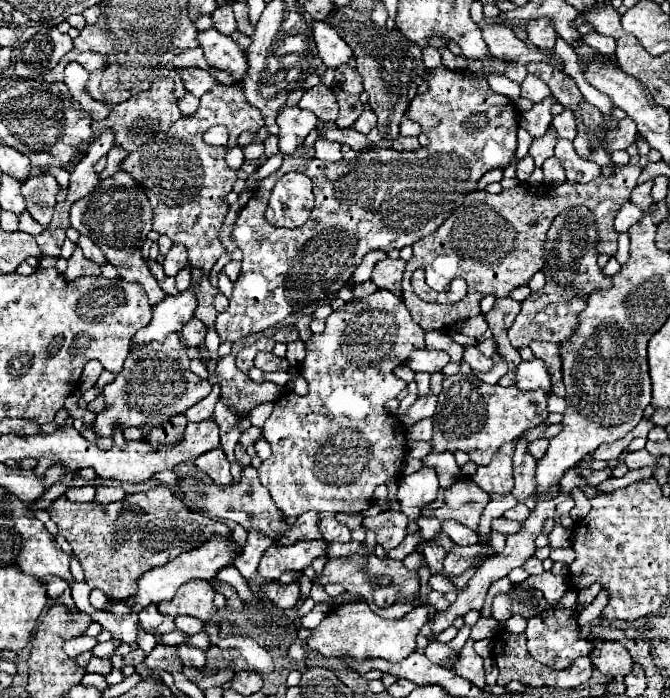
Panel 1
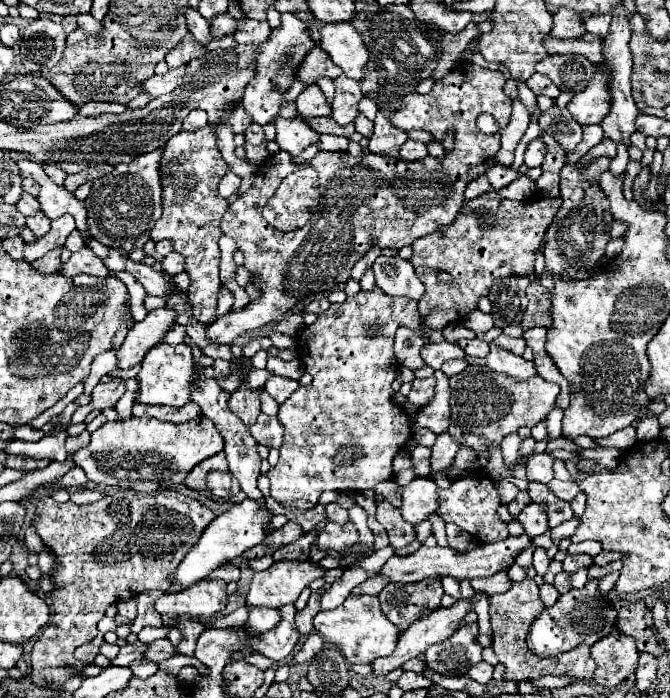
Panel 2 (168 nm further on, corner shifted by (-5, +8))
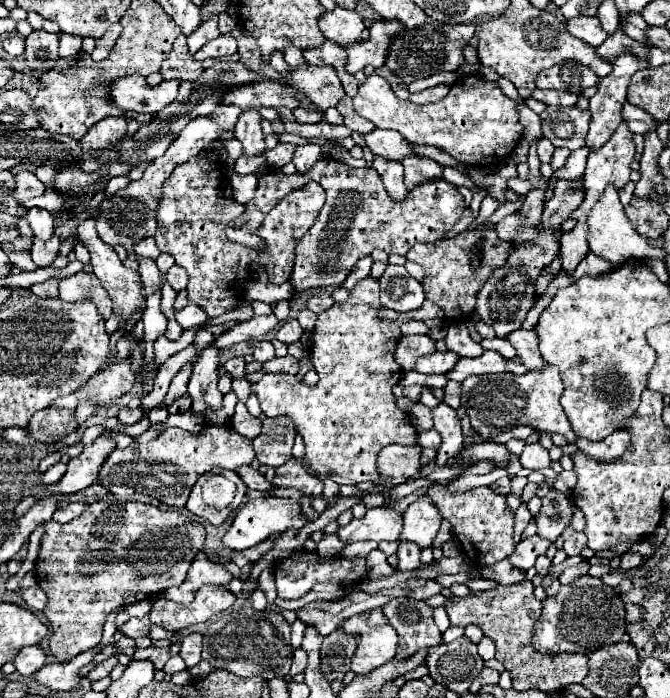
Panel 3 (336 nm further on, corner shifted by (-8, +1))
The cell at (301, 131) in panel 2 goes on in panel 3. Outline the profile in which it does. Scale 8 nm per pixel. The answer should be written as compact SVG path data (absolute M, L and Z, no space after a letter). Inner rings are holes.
M304 144L304 146L296 148L292 162L294 162L298 174L306 174L318 158L320 158L320 146L318 144Z

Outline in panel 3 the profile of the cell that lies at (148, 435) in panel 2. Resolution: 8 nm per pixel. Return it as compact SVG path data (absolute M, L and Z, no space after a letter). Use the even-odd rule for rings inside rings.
M204 426L204 432L200 436L194 436L180 428L168 428L148 444L134 442L124 450L116 448L104 462L98 482L120 498L142 492L160 500L164 506L184 508L192 486L202 474L212 472L216 466L236 470L240 466L252 464L252 460L252 442L248 438L242 438L236 430L232 430L232 426Z

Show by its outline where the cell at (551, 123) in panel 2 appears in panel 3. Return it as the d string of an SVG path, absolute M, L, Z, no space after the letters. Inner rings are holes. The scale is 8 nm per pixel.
M548 106L542 114L542 132L554 146L564 146L568 150L578 150L584 146L584 138L590 124L590 110L580 110L576 106Z

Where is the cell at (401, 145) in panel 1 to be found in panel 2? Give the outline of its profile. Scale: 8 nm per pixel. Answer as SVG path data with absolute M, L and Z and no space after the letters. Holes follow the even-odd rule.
M407 139L403 145L401 145L401 151L399 151L399 157L403 161L415 161L415 159L423 159L427 155L427 147L425 143L421 141L413 141L413 139Z

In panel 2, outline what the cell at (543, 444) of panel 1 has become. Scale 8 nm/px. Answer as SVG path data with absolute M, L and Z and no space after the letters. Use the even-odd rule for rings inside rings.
M549 451L531 453L525 463L527 479L539 481L539 483L549 483L553 479L553 463L555 463L555 457Z

